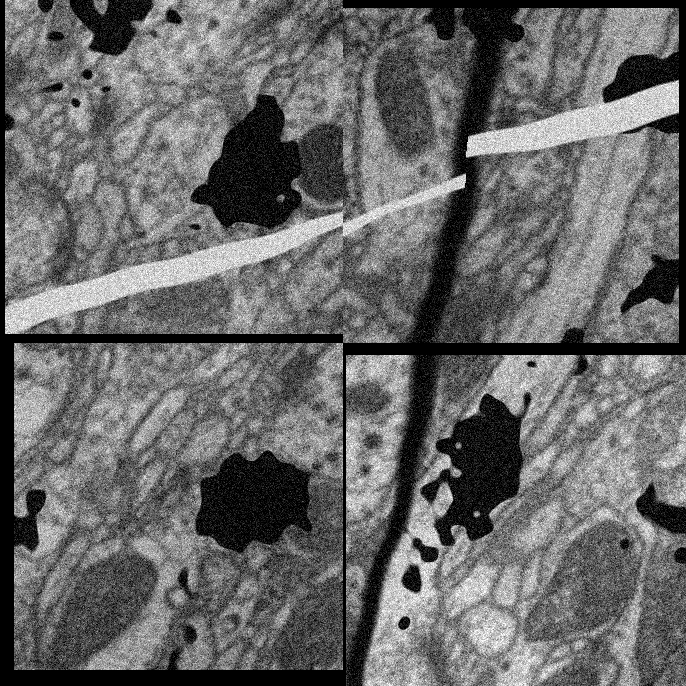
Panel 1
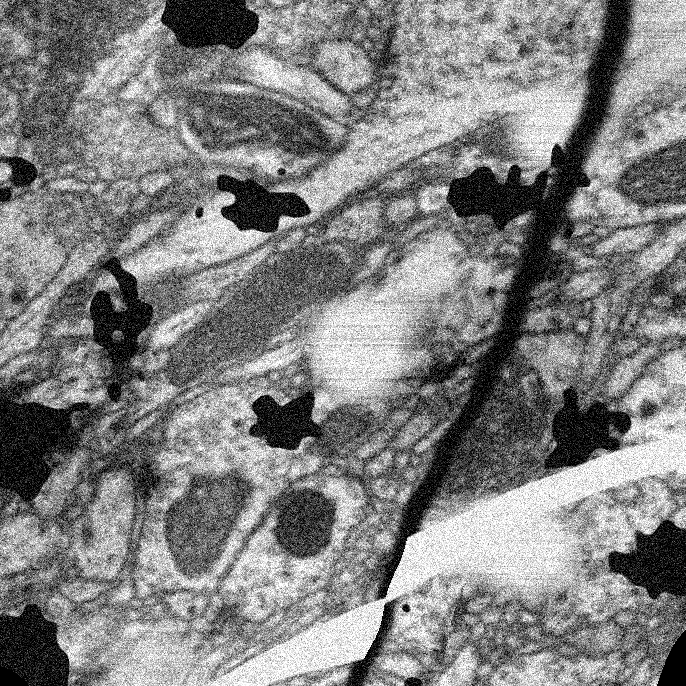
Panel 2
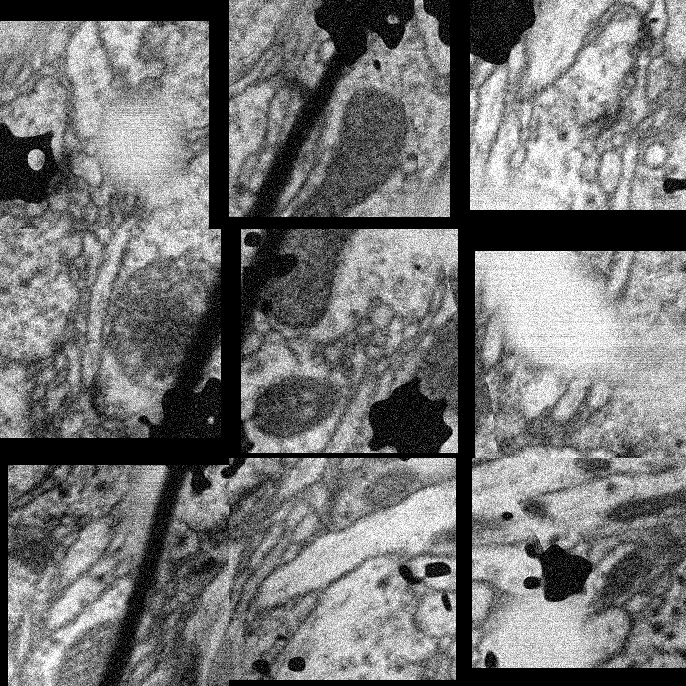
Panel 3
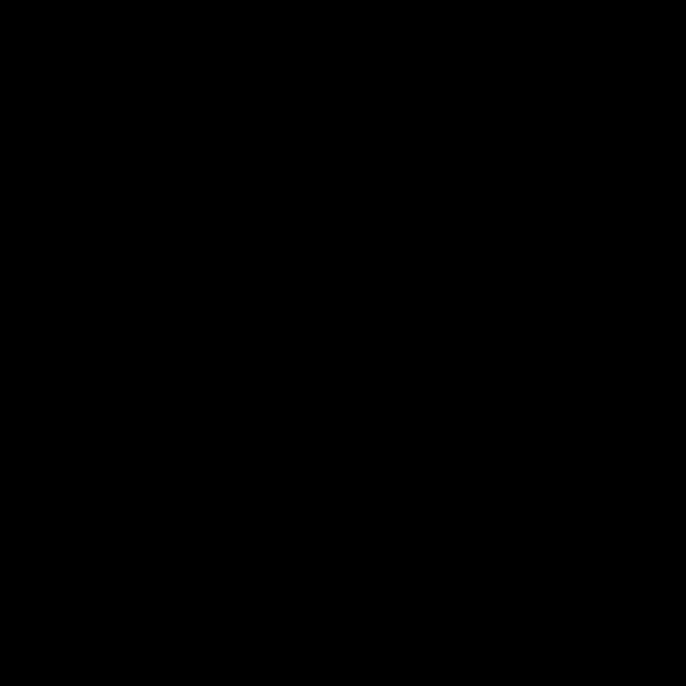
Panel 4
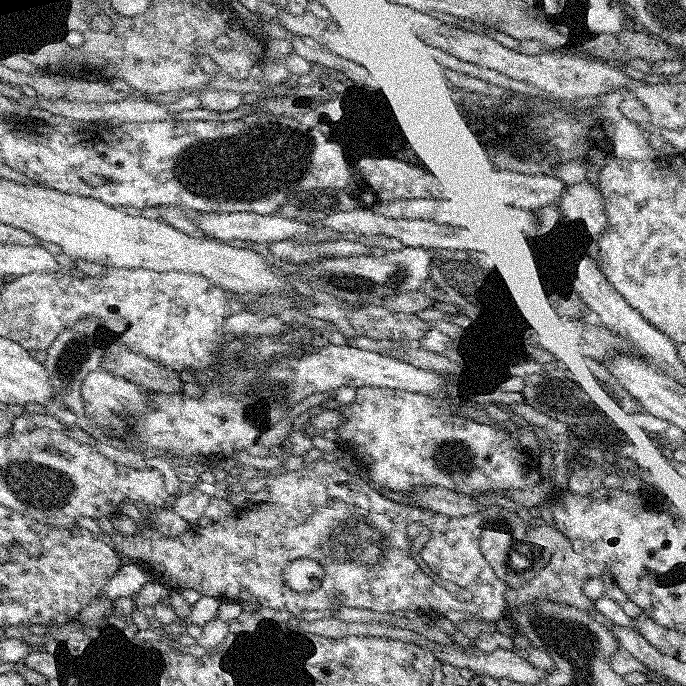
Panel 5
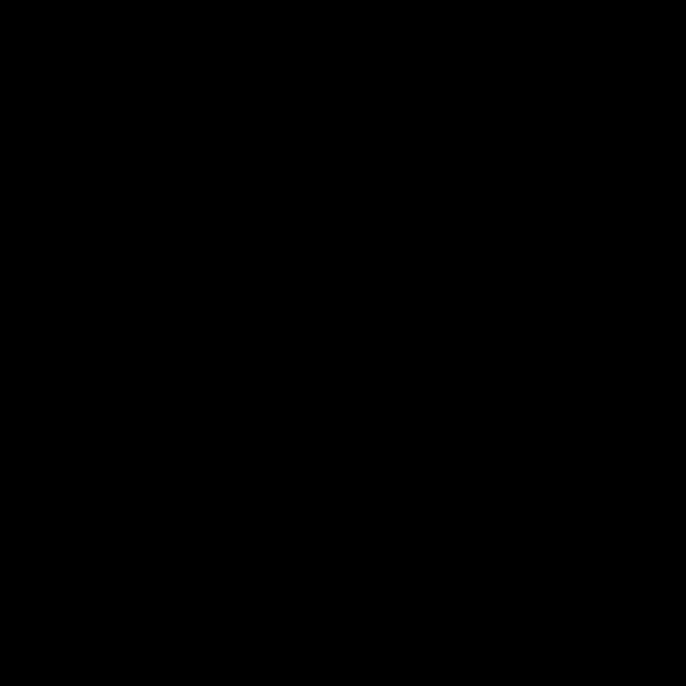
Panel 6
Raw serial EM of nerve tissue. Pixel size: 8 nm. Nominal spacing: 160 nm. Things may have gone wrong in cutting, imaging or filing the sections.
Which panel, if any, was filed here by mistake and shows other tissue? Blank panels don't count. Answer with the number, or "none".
none

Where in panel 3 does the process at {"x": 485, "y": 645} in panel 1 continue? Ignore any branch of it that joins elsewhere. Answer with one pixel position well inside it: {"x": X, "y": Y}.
{"x": 441, "y": 615}

